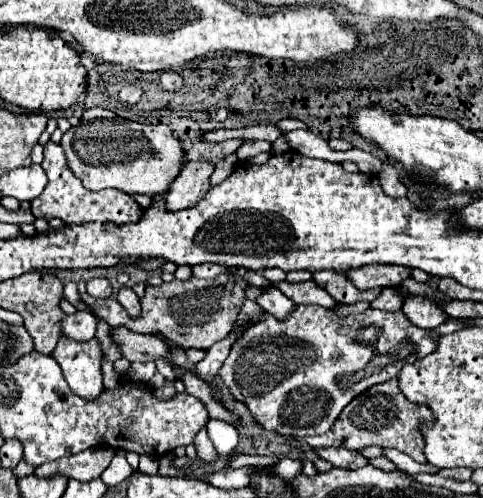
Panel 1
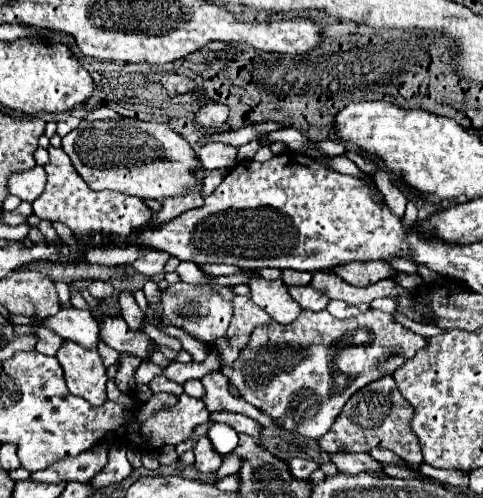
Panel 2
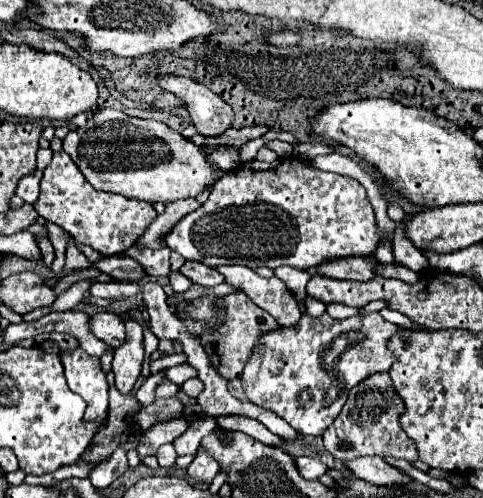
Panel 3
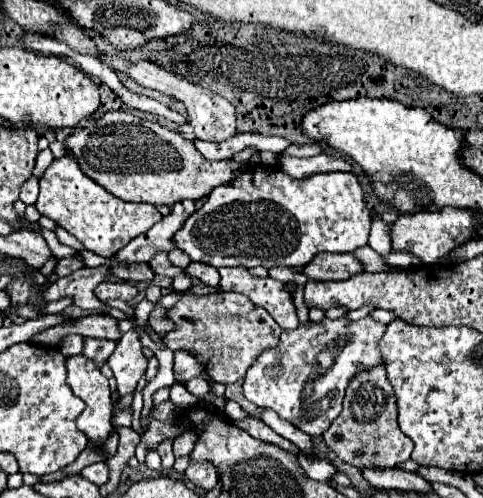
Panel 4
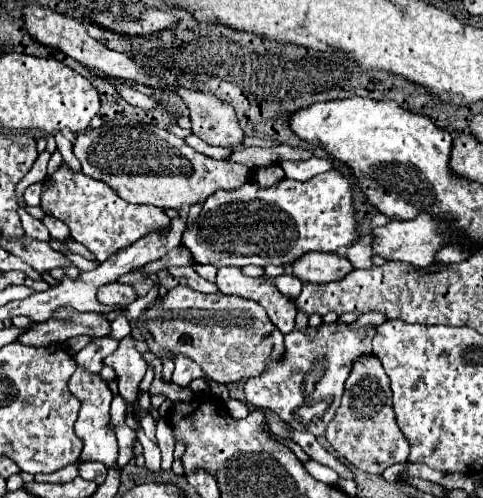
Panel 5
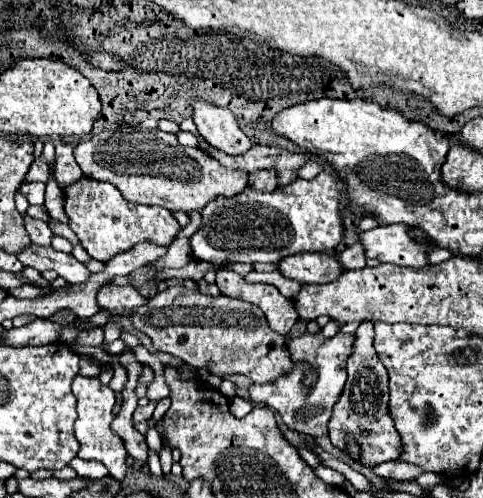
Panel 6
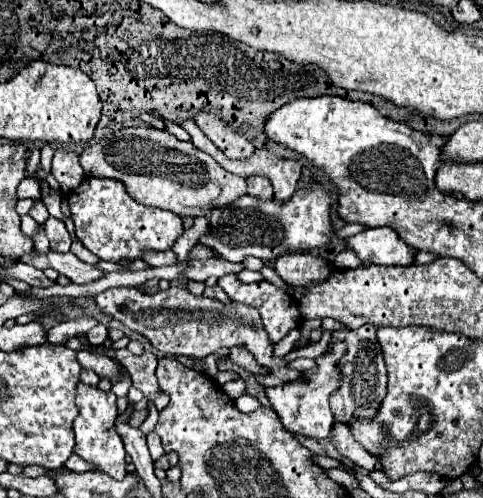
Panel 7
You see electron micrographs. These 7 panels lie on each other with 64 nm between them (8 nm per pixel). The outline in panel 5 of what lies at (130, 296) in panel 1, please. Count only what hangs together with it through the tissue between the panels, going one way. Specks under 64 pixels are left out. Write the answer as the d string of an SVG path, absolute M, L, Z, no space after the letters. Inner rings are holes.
M132 336L120 340L120 346L114 354L104 358L104 364L116 370L118 376L118 390L120 396L126 400L126 416L132 416L132 406L138 400L138 384L146 374L146 362L142 360L140 352L134 348Z

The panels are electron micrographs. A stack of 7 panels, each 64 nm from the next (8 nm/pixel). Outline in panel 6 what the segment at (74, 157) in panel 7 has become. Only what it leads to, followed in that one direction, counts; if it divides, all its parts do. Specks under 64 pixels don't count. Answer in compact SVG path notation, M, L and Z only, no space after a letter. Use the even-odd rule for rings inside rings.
M54 140L54 180L66 188L82 178L82 170L74 160L74 148L66 140Z

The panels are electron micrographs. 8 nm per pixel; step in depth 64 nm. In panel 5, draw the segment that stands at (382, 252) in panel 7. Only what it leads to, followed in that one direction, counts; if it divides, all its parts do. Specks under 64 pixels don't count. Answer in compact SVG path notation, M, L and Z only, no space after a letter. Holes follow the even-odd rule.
M420 214L418 220L406 220L406 222L388 222L386 226L372 230L372 250L374 256L382 256L384 260L396 260L406 262L418 268L426 268L434 264L434 254L448 244L448 236L438 232L436 218L430 218L426 214Z

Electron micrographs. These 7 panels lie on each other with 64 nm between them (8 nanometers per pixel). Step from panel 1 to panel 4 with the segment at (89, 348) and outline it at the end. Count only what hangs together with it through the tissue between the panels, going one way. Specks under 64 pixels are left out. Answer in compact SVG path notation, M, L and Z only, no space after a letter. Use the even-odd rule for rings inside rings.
M78 354L68 358L68 386L86 404L86 408L76 420L78 430L88 438L88 444L94 448L94 452L104 454L104 442L112 436L112 430L114 430L112 428L112 396L110 396L112 392L108 386L108 378L94 364L90 364L90 360L84 360L84 356Z

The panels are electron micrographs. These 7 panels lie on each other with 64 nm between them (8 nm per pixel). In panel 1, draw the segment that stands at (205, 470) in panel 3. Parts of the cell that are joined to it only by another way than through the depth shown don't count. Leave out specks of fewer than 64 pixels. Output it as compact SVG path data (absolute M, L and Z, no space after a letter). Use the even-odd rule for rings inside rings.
M202 428L202 430L196 434L194 446L196 446L196 454L198 454L198 458L204 460L206 464L212 464L212 462L218 458L218 452L214 450L212 440L210 440L208 434L206 434L206 428Z

